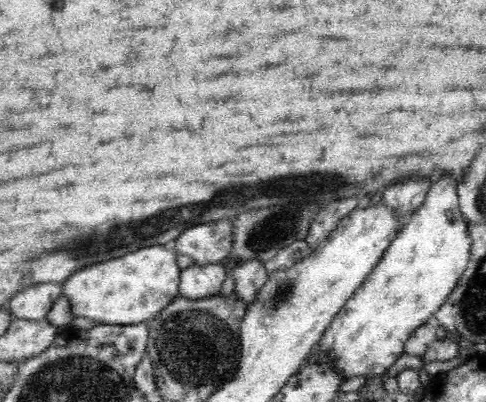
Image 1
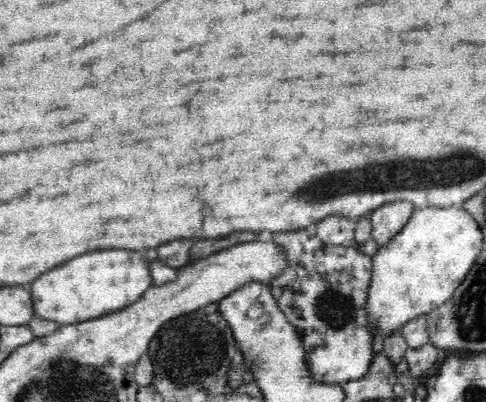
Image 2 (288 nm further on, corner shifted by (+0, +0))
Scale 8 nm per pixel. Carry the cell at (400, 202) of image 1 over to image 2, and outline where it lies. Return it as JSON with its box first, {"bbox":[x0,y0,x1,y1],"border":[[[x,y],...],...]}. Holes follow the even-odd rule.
{"bbox":[370,202,416,248],"border":[[[390,202],[370,214],[372,240],[382,248],[386,246],[412,218],[416,206],[410,202]]]}

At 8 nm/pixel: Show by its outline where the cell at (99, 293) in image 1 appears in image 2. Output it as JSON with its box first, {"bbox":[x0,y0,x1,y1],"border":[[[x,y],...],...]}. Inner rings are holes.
{"bbox":[30,250,154,324],"border":[[[104,250],[72,258],[58,268],[42,274],[30,284],[34,298],[34,312],[38,318],[54,320],[58,324],[80,324],[96,320],[118,310],[134,306],[146,290],[154,286],[154,276],[148,260],[140,252]]]}

